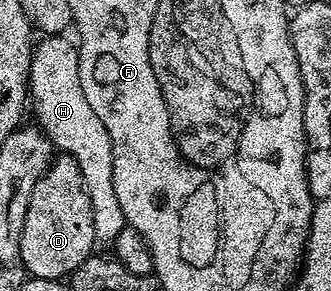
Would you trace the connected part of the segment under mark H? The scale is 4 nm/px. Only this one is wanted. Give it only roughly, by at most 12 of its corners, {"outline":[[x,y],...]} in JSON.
{"outline":[[63,35],[31,52],[40,131],[77,161],[93,233],[127,226],[113,193],[109,129],[81,90],[79,48]]}

